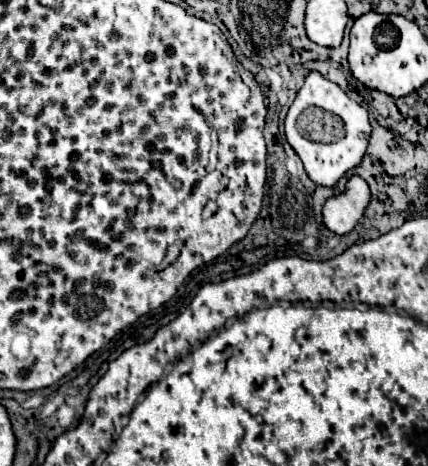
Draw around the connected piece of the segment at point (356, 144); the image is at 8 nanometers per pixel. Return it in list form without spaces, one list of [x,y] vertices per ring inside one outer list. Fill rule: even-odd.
[[[314,72],[306,76],[302,88],[298,90],[296,100],[286,114],[284,132],[288,144],[302,158],[310,180],[334,188],[338,180],[348,170],[356,168],[364,158],[372,128],[368,122],[368,112],[358,102],[350,100],[338,84]]]

